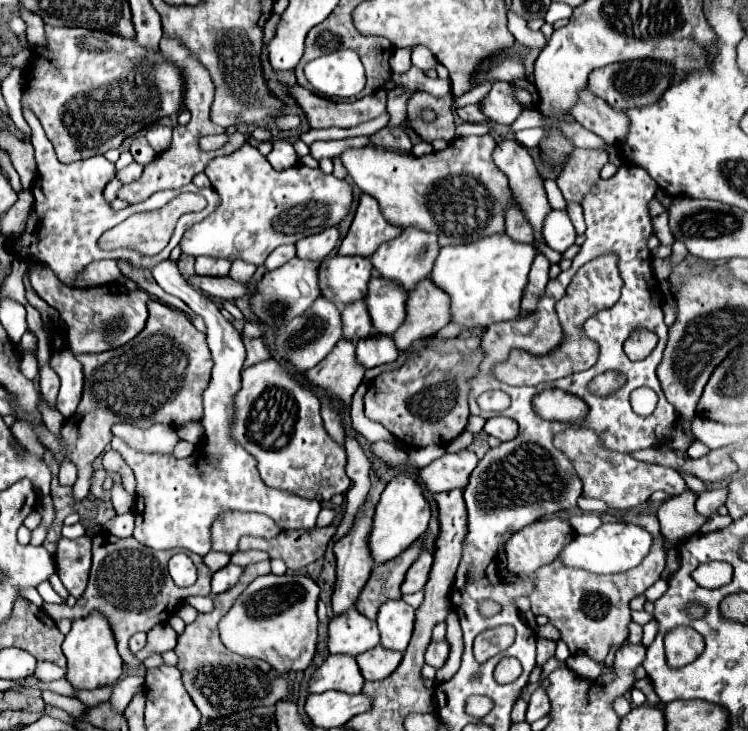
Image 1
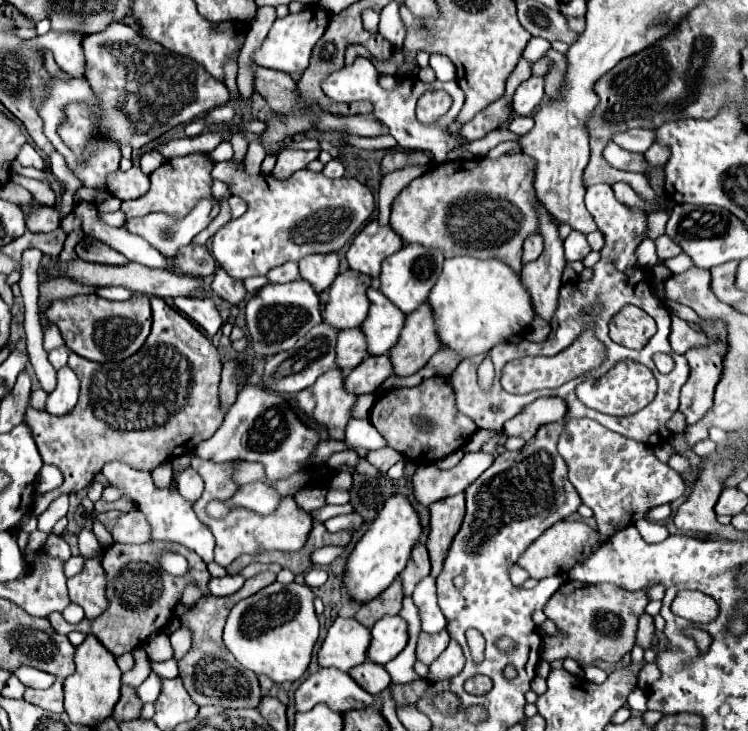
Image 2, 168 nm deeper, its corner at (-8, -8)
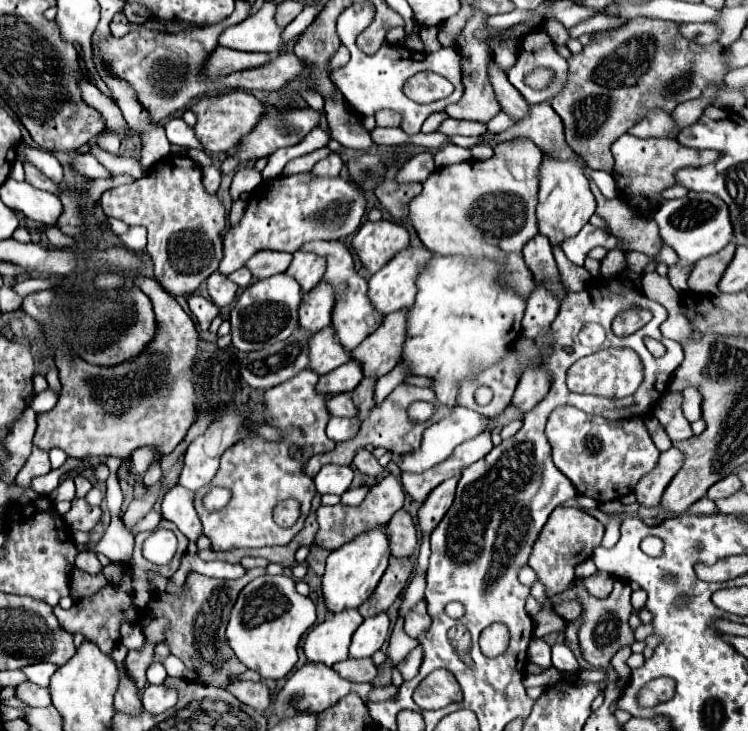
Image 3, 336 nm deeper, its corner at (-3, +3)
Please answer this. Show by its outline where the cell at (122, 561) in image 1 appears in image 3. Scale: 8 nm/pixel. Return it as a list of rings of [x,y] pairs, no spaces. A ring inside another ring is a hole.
[[[161,519],[159,529],[171,529],[171,531],[177,535],[177,539],[179,539],[179,549],[177,549],[173,561],[171,561],[169,565],[165,565],[165,567],[159,567],[159,565],[153,565],[153,563],[149,563],[147,559],[143,559],[143,555],[141,555],[141,545],[143,545],[143,541],[149,537],[149,531],[139,533],[139,535],[135,537],[133,557],[131,557],[131,561],[123,567],[121,579],[119,579],[117,583],[107,583],[95,597],[91,597],[89,601],[75,601],[73,607],[67,609],[67,611],[61,609],[59,605],[53,607],[53,613],[55,613],[59,625],[61,625],[65,631],[69,631],[69,633],[83,633],[85,639],[97,643],[103,653],[111,653],[111,647],[115,647],[117,641],[119,641],[119,637],[121,637],[121,635],[119,635],[121,623],[127,621],[127,623],[135,623],[135,625],[137,625],[137,623],[143,619],[143,615],[145,615],[145,611],[147,611],[147,605],[149,605],[149,601],[151,601],[153,595],[155,595],[155,587],[153,587],[153,581],[151,581],[151,573],[159,573],[161,577],[171,577],[171,575],[179,569],[181,557],[185,555],[187,545],[189,545],[189,539],[187,539],[183,533],[179,533],[179,529],[177,529],[173,523]]]

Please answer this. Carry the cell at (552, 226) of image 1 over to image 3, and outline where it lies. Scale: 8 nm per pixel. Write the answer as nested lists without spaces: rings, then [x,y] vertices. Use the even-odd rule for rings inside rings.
[[[585,225],[575,237],[567,237],[561,245],[567,259],[575,265],[583,265],[583,259],[593,247],[605,247],[605,249],[621,249],[621,241],[613,237],[611,233],[605,233],[601,229],[595,229],[593,225]]]

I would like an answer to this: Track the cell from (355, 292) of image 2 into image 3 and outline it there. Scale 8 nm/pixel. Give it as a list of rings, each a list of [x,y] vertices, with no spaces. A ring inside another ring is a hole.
[[[321,281],[315,289],[311,289],[311,293],[305,293],[299,325],[317,333],[319,329],[331,325],[333,309],[335,309],[335,287],[327,281]]]

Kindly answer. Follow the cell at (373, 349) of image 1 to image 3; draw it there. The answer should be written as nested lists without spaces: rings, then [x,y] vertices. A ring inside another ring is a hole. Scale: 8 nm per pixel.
[[[349,361],[345,365],[341,365],[339,369],[333,369],[331,373],[325,373],[319,377],[319,385],[317,389],[321,393],[325,393],[327,397],[335,395],[335,393],[343,393],[343,391],[353,391],[361,379],[363,379],[363,369],[359,361]]]

